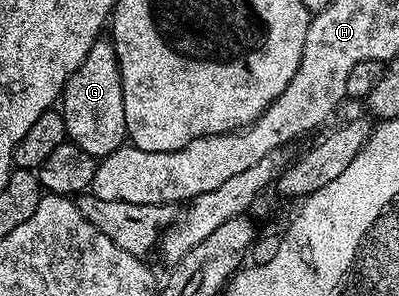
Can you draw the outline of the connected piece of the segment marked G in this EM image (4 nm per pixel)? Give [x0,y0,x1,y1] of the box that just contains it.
[59,38,126,157]

